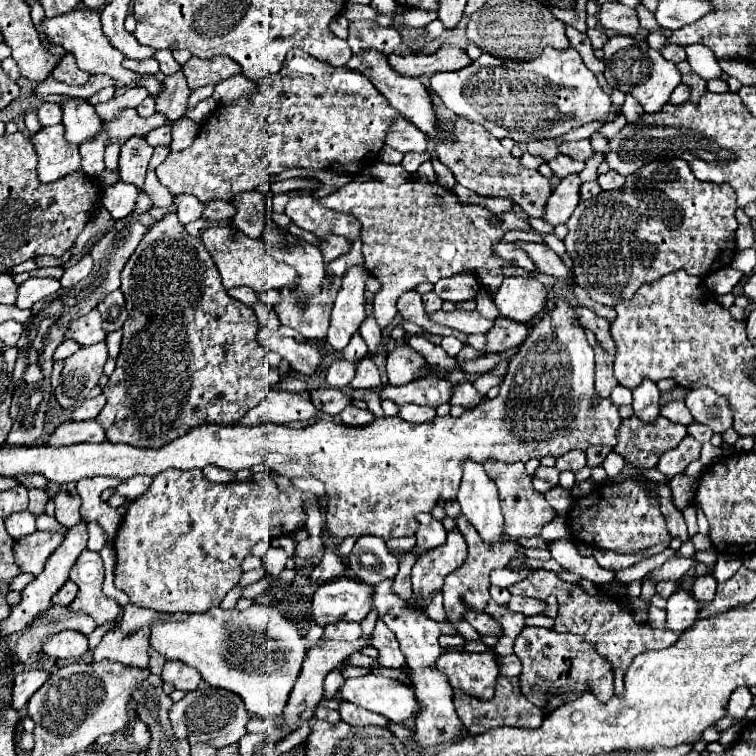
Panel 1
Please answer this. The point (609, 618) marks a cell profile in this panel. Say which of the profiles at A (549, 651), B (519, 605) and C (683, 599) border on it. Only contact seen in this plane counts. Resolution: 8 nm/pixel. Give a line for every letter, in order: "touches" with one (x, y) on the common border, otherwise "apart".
A: touches (595, 649)
B: touches (529, 596)
C: touches (672, 630)

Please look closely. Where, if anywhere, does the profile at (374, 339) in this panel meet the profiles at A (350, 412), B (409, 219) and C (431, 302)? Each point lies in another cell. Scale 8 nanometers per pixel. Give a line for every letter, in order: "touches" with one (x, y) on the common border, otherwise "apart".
A: apart
B: touches (374, 317)
C: apart

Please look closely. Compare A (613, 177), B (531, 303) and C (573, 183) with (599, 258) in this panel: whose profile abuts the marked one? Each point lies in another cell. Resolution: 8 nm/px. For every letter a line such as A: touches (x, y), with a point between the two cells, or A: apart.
A: touches (616, 188)
B: apart
C: touches (572, 211)

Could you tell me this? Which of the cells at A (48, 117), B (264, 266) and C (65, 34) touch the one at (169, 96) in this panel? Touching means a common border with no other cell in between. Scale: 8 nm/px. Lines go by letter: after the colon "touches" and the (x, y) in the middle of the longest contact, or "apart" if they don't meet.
A: apart
B: apart
C: touches (163, 90)

